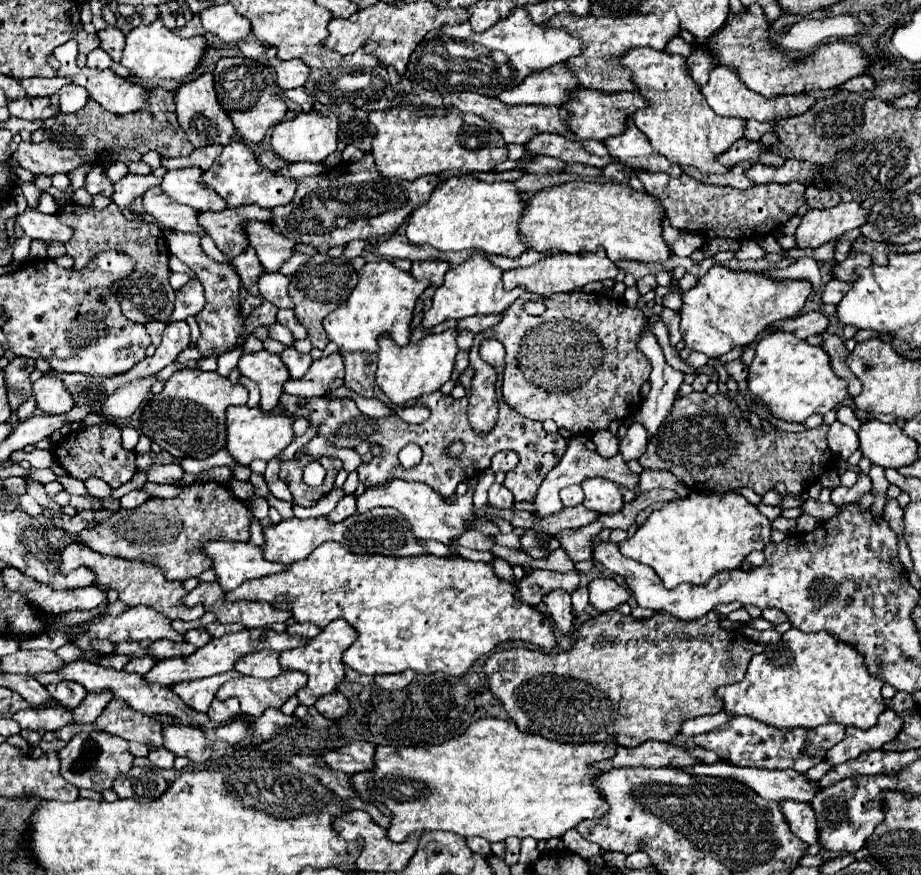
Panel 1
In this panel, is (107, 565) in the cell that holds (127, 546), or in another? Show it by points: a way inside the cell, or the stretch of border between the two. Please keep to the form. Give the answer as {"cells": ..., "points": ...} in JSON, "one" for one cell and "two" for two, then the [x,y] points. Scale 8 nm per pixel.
{"cells":"two","points":[[79,541],[101,554],[156,564],[161,568],[167,580],[183,581]]}

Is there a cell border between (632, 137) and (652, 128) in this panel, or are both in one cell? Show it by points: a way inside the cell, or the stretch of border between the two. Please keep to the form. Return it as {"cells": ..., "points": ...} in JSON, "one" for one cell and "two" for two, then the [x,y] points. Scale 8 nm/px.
{"cells":"two","points":[[630,119],[647,136],[651,146],[659,154],[665,156],[671,164],[681,167]]}

